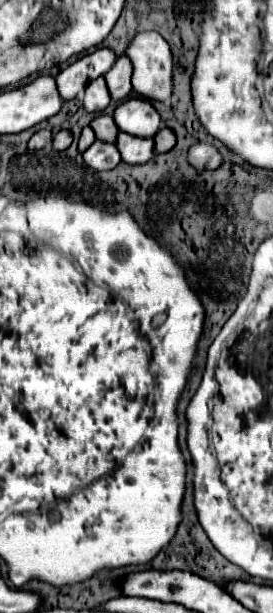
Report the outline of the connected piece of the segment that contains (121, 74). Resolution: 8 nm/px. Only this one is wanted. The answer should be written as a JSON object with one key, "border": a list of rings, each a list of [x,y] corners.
{"border":[[[121,55],[115,61],[115,65],[105,73],[105,81],[107,81],[113,101],[129,97],[129,93],[133,89],[131,87],[131,61],[125,55]]]}

